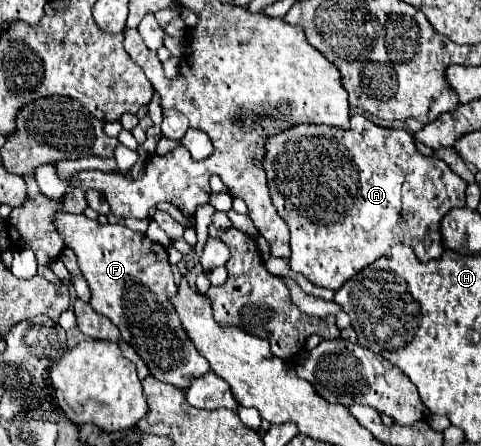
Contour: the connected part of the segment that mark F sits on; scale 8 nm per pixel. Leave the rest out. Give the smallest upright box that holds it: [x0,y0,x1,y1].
[53,212,209,388]

